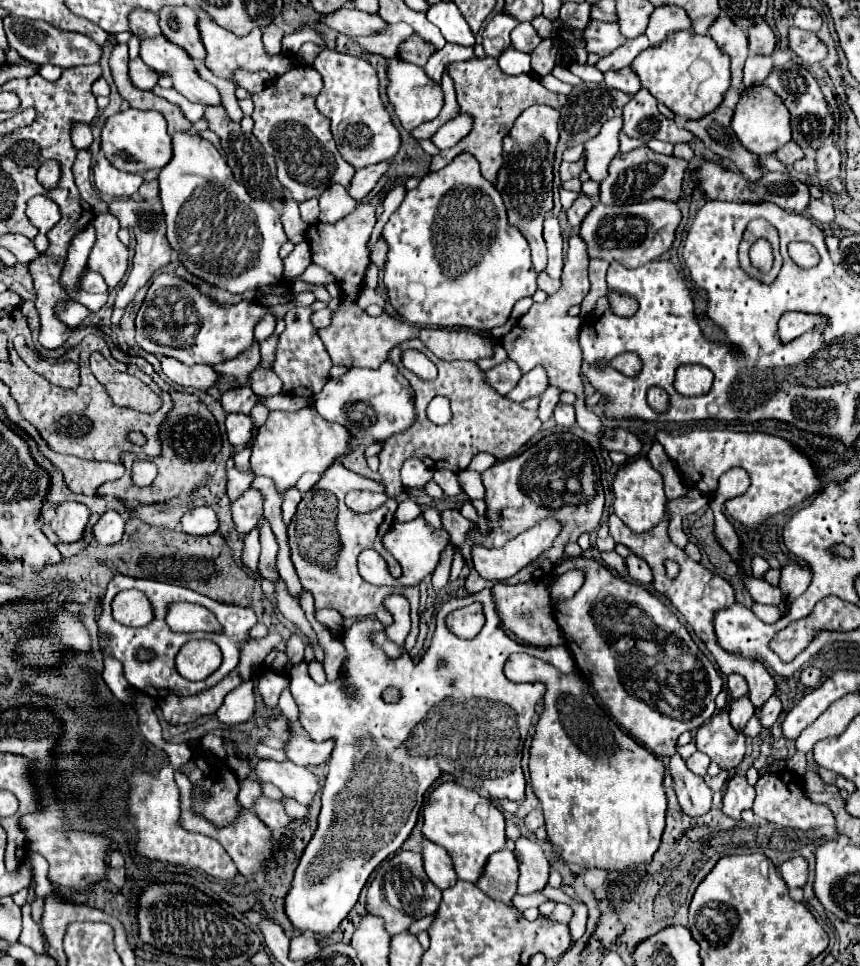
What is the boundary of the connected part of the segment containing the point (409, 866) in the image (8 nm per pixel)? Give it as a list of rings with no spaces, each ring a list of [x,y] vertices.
[[[398,851],[390,859],[386,859],[378,869],[376,877],[368,887],[366,911],[384,919],[384,929],[390,935],[406,931],[414,921],[430,915],[438,909],[442,901],[442,891],[432,885],[422,867],[422,857],[414,851]]]

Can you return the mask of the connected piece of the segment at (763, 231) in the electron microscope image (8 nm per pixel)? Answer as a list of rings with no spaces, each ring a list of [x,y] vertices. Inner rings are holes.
[[[752,219],[752,221],[748,223],[748,227],[746,227],[746,231],[744,231],[739,245],[738,259],[740,259],[742,269],[744,269],[752,279],[756,279],[756,281],[760,281],[760,283],[770,283],[770,281],[774,281],[783,265],[783,258],[780,254],[779,247],[779,235],[776,227],[770,225],[766,219]],[[758,237],[766,237],[766,239],[772,243],[774,263],[770,273],[760,273],[759,270],[752,266],[749,259],[749,249]]]

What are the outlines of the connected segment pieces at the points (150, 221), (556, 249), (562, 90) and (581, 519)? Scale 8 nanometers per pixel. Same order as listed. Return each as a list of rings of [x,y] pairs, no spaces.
[[[112,201],[110,203],[110,213],[118,217],[120,225],[122,227],[132,227],[134,229],[134,235],[136,235],[136,255],[134,255],[134,267],[130,271],[130,277],[126,279],[126,283],[122,285],[122,289],[118,291],[118,297],[116,297],[116,303],[114,307],[118,309],[126,309],[128,303],[134,299],[136,291],[140,287],[144,287],[148,283],[148,279],[160,271],[162,267],[166,267],[170,263],[170,247],[164,239],[164,233],[166,233],[166,223],[164,223],[164,215],[162,215],[162,205],[156,201],[156,203],[148,203],[148,201]]]
[[[548,217],[544,221],[544,241],[548,247],[548,267],[546,273],[550,277],[560,277],[562,273],[562,233],[556,217]]]
[[[551,74],[542,77],[540,82],[546,89],[554,93],[568,95],[572,91],[572,86],[570,84],[558,80]]]
[[[570,431],[546,435],[542,441],[538,441],[518,457],[512,457],[510,461],[500,461],[488,471],[484,471],[481,479],[485,487],[484,501],[487,507],[488,533],[486,535],[480,533],[479,527],[465,519],[457,509],[447,509],[441,514],[442,526],[450,536],[450,543],[462,554],[470,569],[470,575],[466,577],[464,583],[466,593],[478,593],[486,587],[496,585],[496,581],[482,579],[476,573],[469,555],[473,545],[502,547],[512,537],[528,531],[542,519],[550,519],[550,517],[556,519],[562,525],[562,531],[554,539],[554,545],[546,549],[536,561],[532,561],[514,577],[510,577],[508,583],[514,585],[520,581],[540,579],[540,575],[544,577],[554,573],[556,569],[554,565],[558,565],[558,561],[564,557],[564,547],[570,542],[576,542],[582,533],[590,533],[600,525],[602,511],[604,511],[600,467],[592,447]]]

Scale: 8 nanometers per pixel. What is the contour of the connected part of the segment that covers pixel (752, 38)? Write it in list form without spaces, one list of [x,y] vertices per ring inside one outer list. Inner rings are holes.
[[[758,21],[748,29],[750,51],[756,55],[772,55],[776,47],[776,35],[766,21]]]

